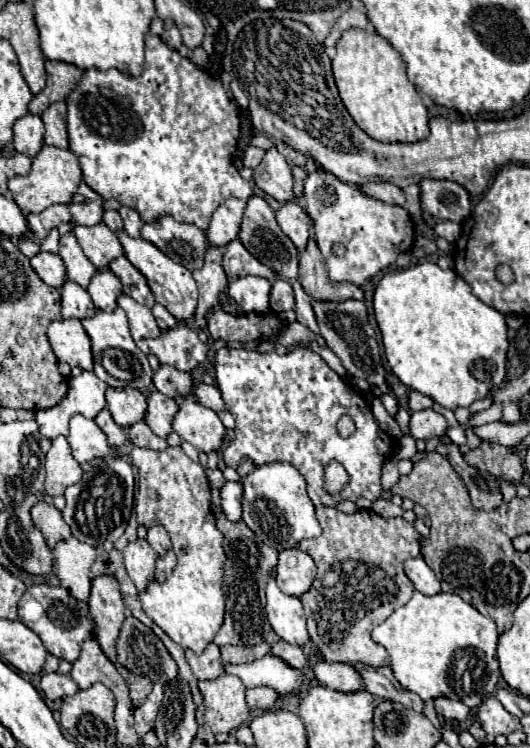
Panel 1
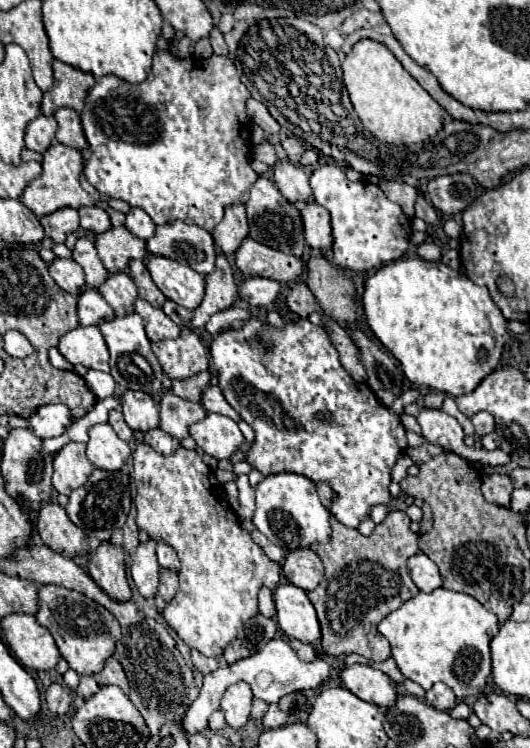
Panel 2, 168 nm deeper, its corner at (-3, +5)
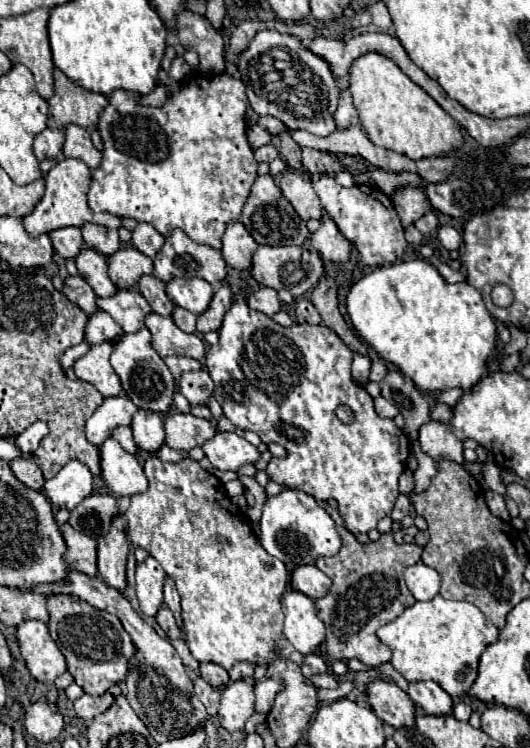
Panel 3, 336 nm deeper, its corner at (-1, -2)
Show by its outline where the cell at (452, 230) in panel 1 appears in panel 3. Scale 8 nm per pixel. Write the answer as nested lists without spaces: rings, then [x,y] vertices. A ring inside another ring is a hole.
[[[441,226],[439,228],[439,242],[447,250],[457,250],[461,246],[461,234],[453,226]]]

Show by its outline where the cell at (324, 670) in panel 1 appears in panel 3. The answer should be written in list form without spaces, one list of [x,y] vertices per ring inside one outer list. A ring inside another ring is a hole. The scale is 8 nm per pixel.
[[[371,680],[367,684],[367,700],[371,710],[393,728],[413,726],[415,704],[397,684],[389,680]]]

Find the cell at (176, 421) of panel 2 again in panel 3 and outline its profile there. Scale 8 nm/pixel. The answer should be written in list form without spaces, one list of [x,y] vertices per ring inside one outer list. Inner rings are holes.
[[[169,410],[165,416],[165,434],[165,444],[169,448],[191,450],[209,440],[215,434],[215,428],[205,418]]]

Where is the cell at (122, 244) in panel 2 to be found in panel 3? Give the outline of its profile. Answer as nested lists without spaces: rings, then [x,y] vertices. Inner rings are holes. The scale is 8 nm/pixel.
[[[119,248],[107,256],[109,278],[117,288],[131,288],[137,284],[137,278],[153,272],[153,260],[141,254],[137,248]]]

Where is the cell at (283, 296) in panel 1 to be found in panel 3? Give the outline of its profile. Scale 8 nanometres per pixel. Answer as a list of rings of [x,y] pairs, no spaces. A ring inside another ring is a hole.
[[[307,298],[295,302],[295,318],[299,324],[321,324],[321,316]]]

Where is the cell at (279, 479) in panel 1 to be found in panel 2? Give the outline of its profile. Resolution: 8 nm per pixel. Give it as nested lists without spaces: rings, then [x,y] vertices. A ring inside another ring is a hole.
[[[277,473],[267,475],[255,489],[257,509],[253,515],[255,527],[277,547],[285,551],[295,551],[309,547],[311,543],[327,543],[331,537],[329,511],[321,505],[315,483],[303,475]]]

